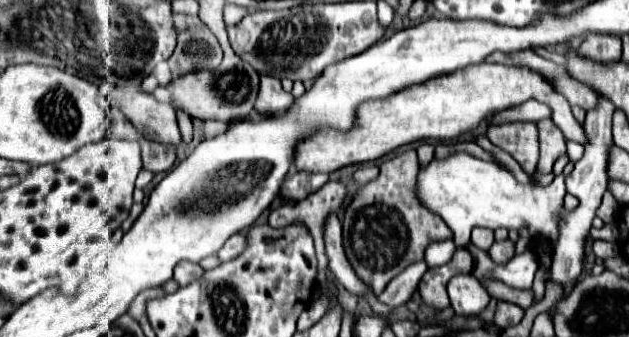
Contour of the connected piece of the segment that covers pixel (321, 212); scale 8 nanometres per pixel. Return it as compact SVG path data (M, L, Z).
M329 181L319 191L307 195L303 201L285 203L273 209L269 215L271 227L287 227L291 221L301 221L309 227L311 235L315 237L319 283L327 281L327 267L329 267L329 259L325 255L325 241L323 241L325 221L331 213L337 213L343 207L345 199L347 199L347 187L341 181Z

